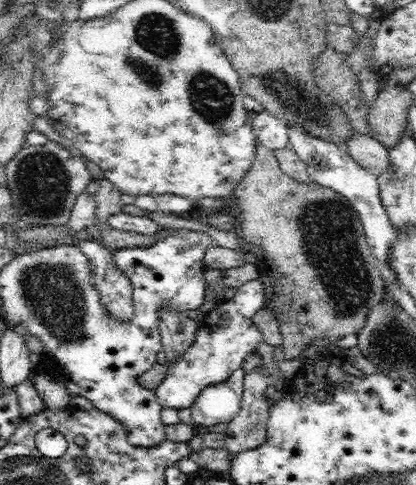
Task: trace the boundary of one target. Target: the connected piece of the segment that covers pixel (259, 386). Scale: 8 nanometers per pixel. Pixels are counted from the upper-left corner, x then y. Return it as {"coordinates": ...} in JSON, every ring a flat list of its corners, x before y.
{"coordinates":[[266,368,246,373,240,411,227,423,225,433,223,449,228,451,231,457,242,451,255,449,266,439,271,406,266,396,269,381]]}

